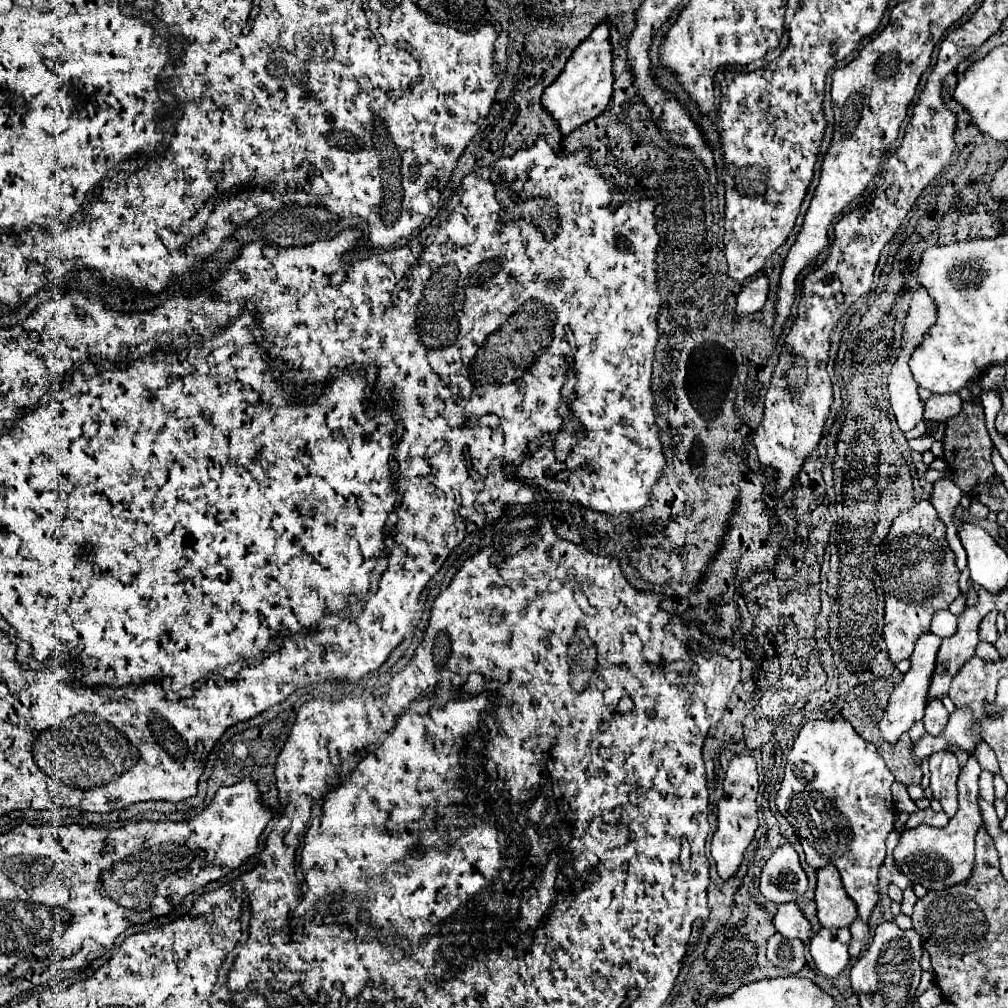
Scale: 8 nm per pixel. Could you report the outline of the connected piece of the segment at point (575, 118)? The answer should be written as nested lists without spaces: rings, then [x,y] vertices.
[[[602,23],[602,25],[598,25],[598,29],[594,33],[590,33],[590,37],[586,37],[578,45],[578,49],[568,59],[564,71],[558,75],[558,79],[550,87],[546,87],[546,91],[540,99],[546,113],[558,125],[562,137],[570,135],[572,131],[576,131],[584,123],[592,121],[606,109],[606,105],[612,97],[612,81],[614,81],[612,45],[608,41],[608,25]]]

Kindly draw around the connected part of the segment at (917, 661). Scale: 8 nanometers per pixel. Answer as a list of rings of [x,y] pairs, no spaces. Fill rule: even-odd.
[[[926,633],[920,635],[920,639],[916,641],[914,653],[910,657],[910,671],[904,675],[904,679],[898,683],[898,687],[892,691],[890,701],[888,701],[888,709],[882,717],[882,721],[878,723],[882,739],[888,743],[896,743],[900,739],[902,733],[910,731],[912,723],[920,721],[924,717],[924,705],[926,705],[926,687],[930,687],[930,675],[934,671],[934,659],[940,647],[940,637],[936,637],[934,633]]]

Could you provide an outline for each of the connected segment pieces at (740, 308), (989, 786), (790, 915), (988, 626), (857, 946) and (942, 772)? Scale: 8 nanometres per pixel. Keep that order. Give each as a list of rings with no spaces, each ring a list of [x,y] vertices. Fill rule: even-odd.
[[[764,275],[754,277],[738,293],[738,297],[736,297],[736,313],[738,315],[748,315],[748,313],[758,311],[765,304],[766,295],[768,295],[768,279]]]
[[[982,771],[979,777],[979,795],[989,803],[994,804],[993,774],[989,771]]]
[[[796,903],[778,905],[778,913],[774,915],[772,923],[784,937],[798,937],[800,941],[808,941],[812,935],[812,923],[804,917]]]
[[[988,613],[988,615],[982,619],[982,623],[980,623],[980,641],[996,643],[996,639],[998,639],[996,617],[998,617],[998,613]]]
[[[854,919],[854,923],[850,925],[850,933],[852,933],[850,955],[852,955],[852,959],[856,959],[862,953],[862,949],[866,947],[866,943],[870,941],[870,927],[862,919]]]
[[[938,751],[930,755],[930,789],[934,799],[942,803],[942,809],[948,817],[958,811],[958,775],[960,765],[952,751]]]

